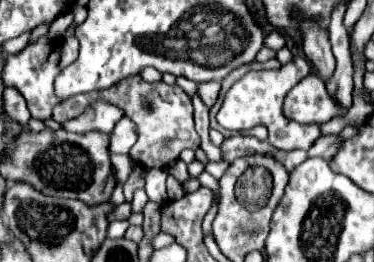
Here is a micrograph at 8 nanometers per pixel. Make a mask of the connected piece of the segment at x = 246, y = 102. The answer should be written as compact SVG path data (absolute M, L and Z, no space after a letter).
M294 56L288 64L284 64L280 70L262 70L262 72L248 72L244 78L240 78L224 96L222 108L218 112L218 124L226 130L248 130L258 124L264 124L270 132L268 142L278 150L296 150L296 148L310 148L314 140L320 136L320 128L316 124L304 126L296 124L282 114L282 102L288 88L292 88L296 82L300 82L304 76L312 72L312 66L306 58Z

